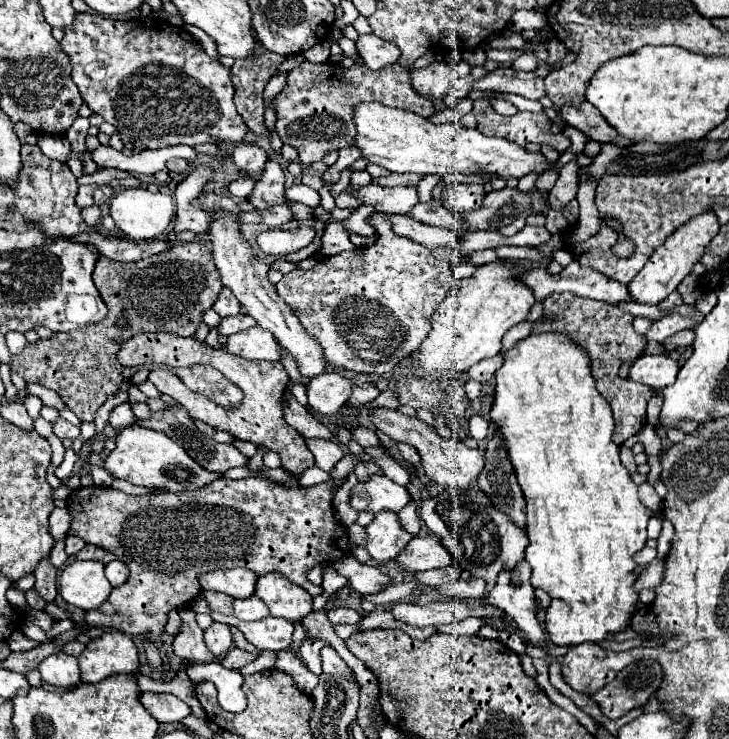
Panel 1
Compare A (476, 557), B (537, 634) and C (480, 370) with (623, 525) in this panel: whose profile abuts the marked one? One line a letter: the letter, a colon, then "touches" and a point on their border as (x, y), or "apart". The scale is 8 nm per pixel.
A: touches (527, 545)
B: touches (530, 572)
C: touches (499, 367)

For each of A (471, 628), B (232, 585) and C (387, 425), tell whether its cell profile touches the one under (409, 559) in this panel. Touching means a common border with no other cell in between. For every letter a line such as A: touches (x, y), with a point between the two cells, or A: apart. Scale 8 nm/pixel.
A: apart
B: apart
C: apart

